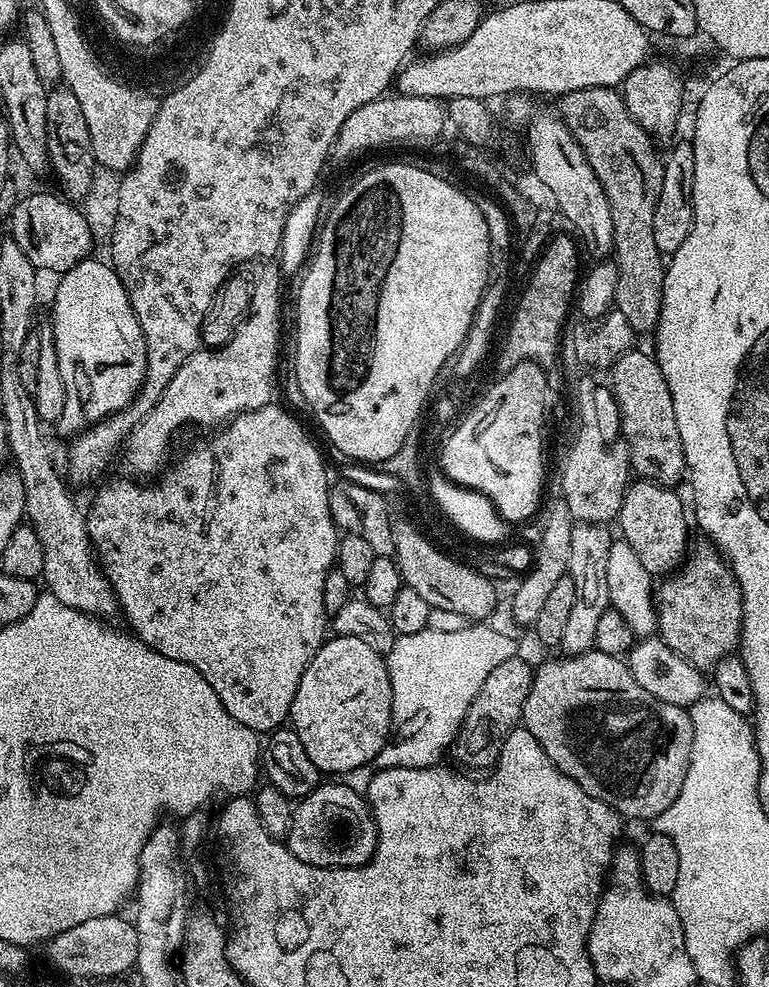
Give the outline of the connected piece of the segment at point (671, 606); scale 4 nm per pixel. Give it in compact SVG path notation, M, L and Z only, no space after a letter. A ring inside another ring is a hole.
M711 543L691 549L675 574L659 581L655 589L656 626L661 640L695 668L712 670L726 655L740 646L742 590L727 560Z

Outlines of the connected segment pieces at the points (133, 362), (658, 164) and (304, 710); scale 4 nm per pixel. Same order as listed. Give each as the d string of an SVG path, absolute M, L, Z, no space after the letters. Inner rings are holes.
M89 258L87 260L83 260L82 262L78 262L70 269L70 271L63 273L63 275L57 279L60 281L57 282L56 293L52 296L52 321L50 321L52 341L56 347L56 353L58 354L58 370L62 374L62 382L68 385L66 406L64 407L64 413L59 418L58 427L60 427L61 434L68 436L67 438L75 437L77 434L83 432L84 429L90 428L93 424L98 423L99 420L106 420L115 412L120 412L123 408L128 407L135 396L140 393L140 387L146 378L148 347L146 346L146 338L142 334L142 326L138 322L138 318L130 306L130 298L122 286L122 282L118 278L115 268L112 267L111 263L104 261L103 264L102 261L96 259L97 258Z
M583 88L565 92L559 97L558 104L560 104L558 112L564 125L572 131L572 136L582 146L594 174L598 174L598 182L602 182L602 190L606 190L606 198L610 202L610 214L616 221L614 262L618 266L618 290L615 311L622 313L636 333L655 333L662 310L666 271L665 257L654 243L654 206L658 206L658 194L662 194L664 177L664 161L661 153L656 153L657 145L650 133L642 130L642 126L638 126L638 122L630 118L630 110L626 110L624 97L616 88Z
M333 635L325 639L306 666L302 682L298 682L290 713L290 726L302 742L302 750L306 750L310 762L314 762L321 774L343 774L356 767L371 765L375 756L393 735L392 687L387 659L370 646L366 646L362 638Z

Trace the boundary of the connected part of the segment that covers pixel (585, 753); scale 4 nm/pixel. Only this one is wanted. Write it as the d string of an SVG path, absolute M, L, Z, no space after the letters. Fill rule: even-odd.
M593 650L559 659L535 665L530 694L526 698L522 717L523 727L528 728L530 734L534 734L534 738L538 738L538 746L542 746L542 750L546 750L546 758L550 758L550 762L554 762L554 766L558 770L562 770L562 774L574 778L574 782L581 784L594 798L610 805L614 811L620 813L621 817L628 819L629 816L632 820L655 821L656 816L662 814L662 810L666 810L670 806L670 802L674 802L674 798L678 798L678 790L682 790L682 782L686 782L686 770L690 766L690 754L692 753L691 715L685 709L674 706L670 702L662 702L658 698L654 698L654 694L650 694L650 690L642 690L642 686L638 686L638 682L634 682L634 674L630 674L627 663L621 657Z

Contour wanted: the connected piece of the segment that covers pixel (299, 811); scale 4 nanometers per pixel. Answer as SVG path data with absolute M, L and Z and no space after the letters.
M343 782L321 783L308 796L299 797L292 810L288 849L302 862L319 868L357 868L376 852L376 823L372 808L361 793Z

